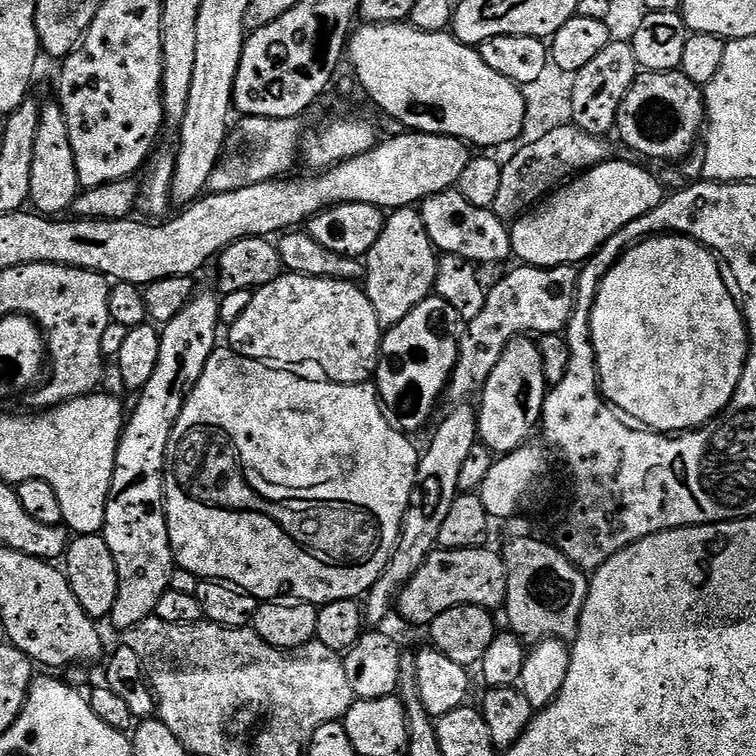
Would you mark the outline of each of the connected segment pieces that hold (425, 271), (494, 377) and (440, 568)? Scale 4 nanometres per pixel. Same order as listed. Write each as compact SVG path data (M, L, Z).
M415 207L395 209L385 219L384 229L368 251L366 275L362 280L364 293L374 306L381 325L391 326L402 322L414 306L418 306L433 295L436 287L436 262L438 253L432 244L430 234Z
M521 334L513 338L511 342L506 346L506 350L502 350L502 358L498 362L498 366L494 366L494 374L490 374L490 378L484 383L483 392L479 393L478 401L478 440L484 447L489 448L493 454L507 454L525 447L529 443L528 440L532 436L532 431L537 431L538 425L541 423L544 415L544 399L548 396L550 391L550 378L546 374L544 369L544 356L540 353L540 345L535 339L529 338L527 335Z
M488 546L450 550L445 548L430 553L418 568L418 574L406 582L398 597L398 612L412 624L431 625L442 610L463 604L477 604L479 608L499 609L508 593L508 575L503 555L491 552Z

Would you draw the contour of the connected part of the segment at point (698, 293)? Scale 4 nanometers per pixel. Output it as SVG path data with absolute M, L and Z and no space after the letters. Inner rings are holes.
M652 240L652 244L644 244L644 248L636 248L636 252L632 252L632 256L628 256L628 260L620 264L620 268L609 267L605 272L604 278L598 284L604 292L596 290L594 294L600 300L600 308L590 308L596 313L596 340L590 347L596 358L598 383L604 399L625 417L653 432L683 434L703 429L704 425L716 419L734 398L744 377L750 347L748 324L744 321L741 305L726 279L725 269L718 257L708 256L708 252L700 252L700 248L696 248L696 244L688 244L688 240Z

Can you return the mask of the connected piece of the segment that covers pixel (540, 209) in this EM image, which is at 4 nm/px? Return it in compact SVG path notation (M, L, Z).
M615 158L609 159L599 164L597 167L588 169L587 172L583 173L582 175L575 177L572 181L569 181L566 185L563 185L560 189L557 189L556 192L551 193L530 213L522 216L516 224L518 230L516 229L516 241L513 243L513 253L517 256L517 258L519 256L521 259L519 261L527 267L556 268L558 265L579 265L578 262L588 259L605 242L605 240L610 239L614 235L614 237L617 237L622 232L620 230L632 223L635 219L637 222L641 221L645 214L656 209L665 198L666 191L655 173L650 174L646 169L636 164L632 164L626 160L615 160Z

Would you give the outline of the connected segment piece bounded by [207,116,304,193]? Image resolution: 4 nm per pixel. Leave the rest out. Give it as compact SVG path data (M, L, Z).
M261 116L243 117L240 130L243 140L249 145L251 153L246 162L242 164L230 164L221 162L217 164L210 176L207 189L213 193L228 193L230 190L245 189L246 186L258 185L264 181L270 181L285 177L296 164L299 163L302 154L304 139L303 121L294 119L268 119Z

